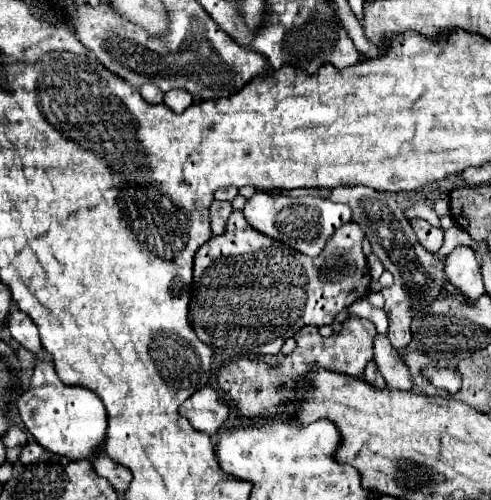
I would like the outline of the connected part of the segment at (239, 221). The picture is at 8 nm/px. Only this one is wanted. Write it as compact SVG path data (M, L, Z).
M234 210L228 219L226 233L220 237L212 237L196 253L190 303L192 331L196 331L196 335L200 335L200 341L206 341L212 351L232 351L232 357L278 355L284 341L288 337L294 337L300 327L332 325L334 317L342 309L368 295L370 269L362 253L362 239L362 229L356 223L344 223L344 227L338 227L332 239L328 239L322 255L318 255L316 259L308 259L306 255L300 255L300 251L292 251L286 243L268 239L268 235L262 235L248 225L242 210Z

